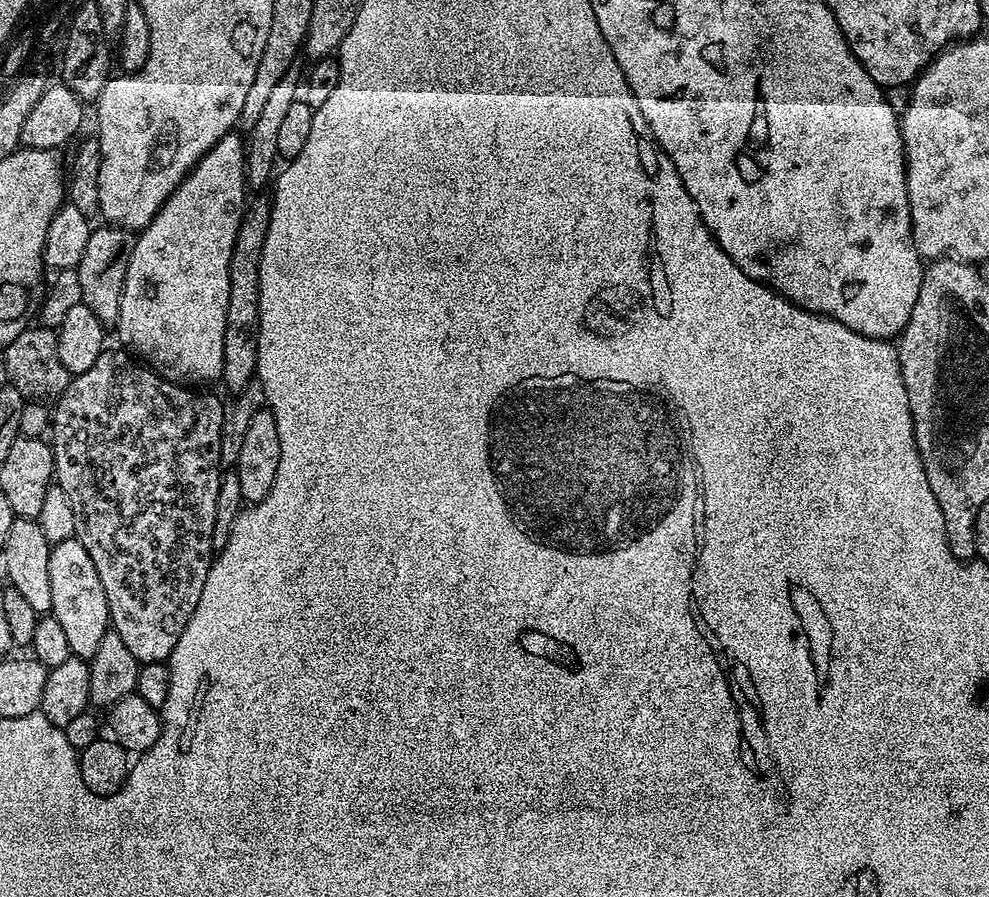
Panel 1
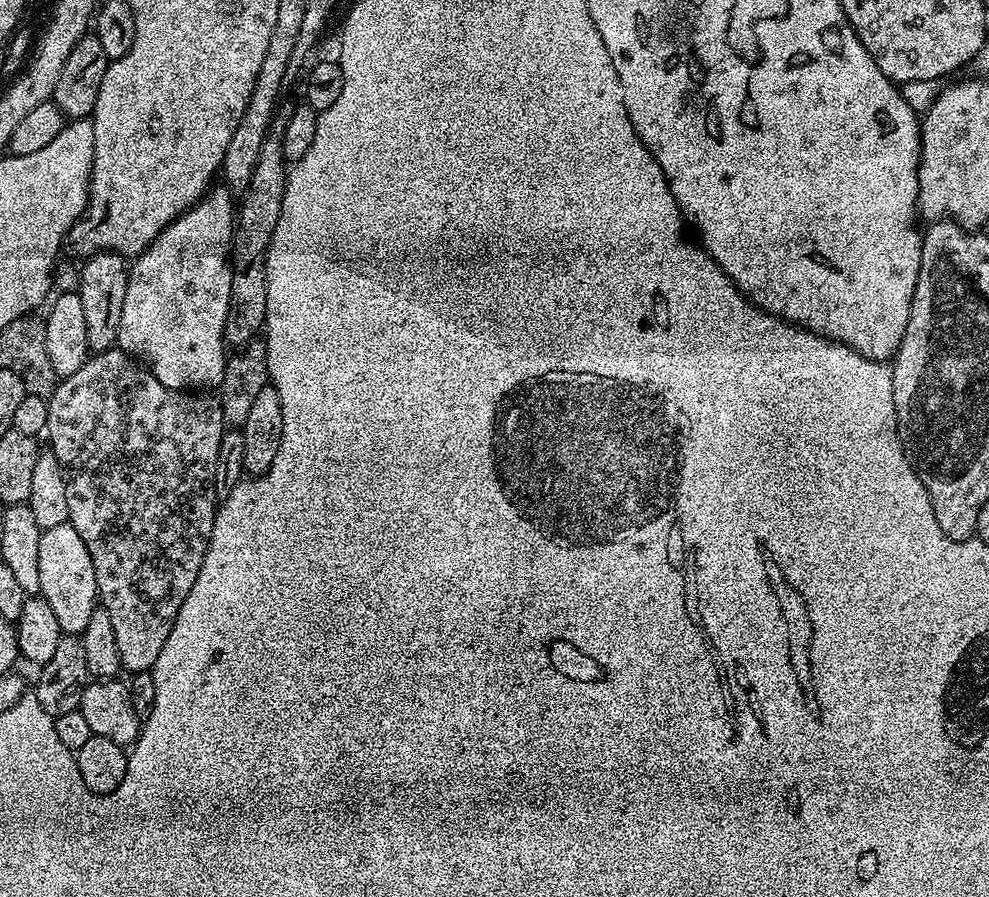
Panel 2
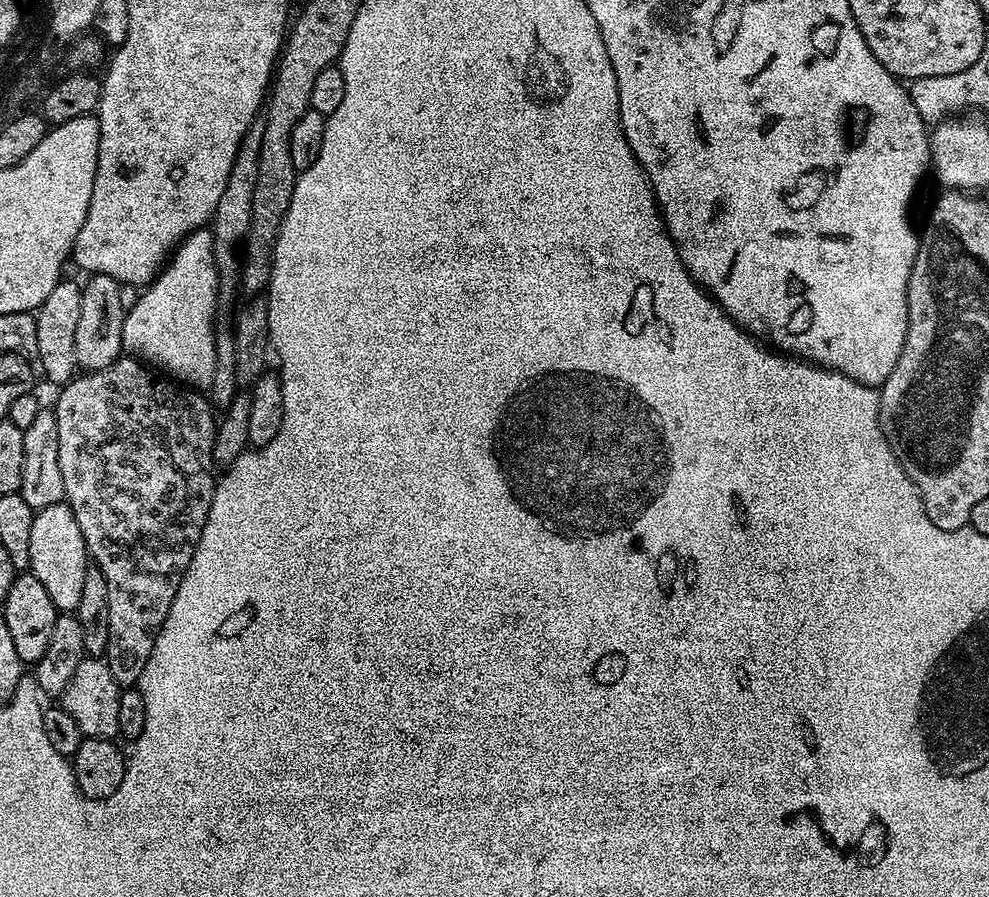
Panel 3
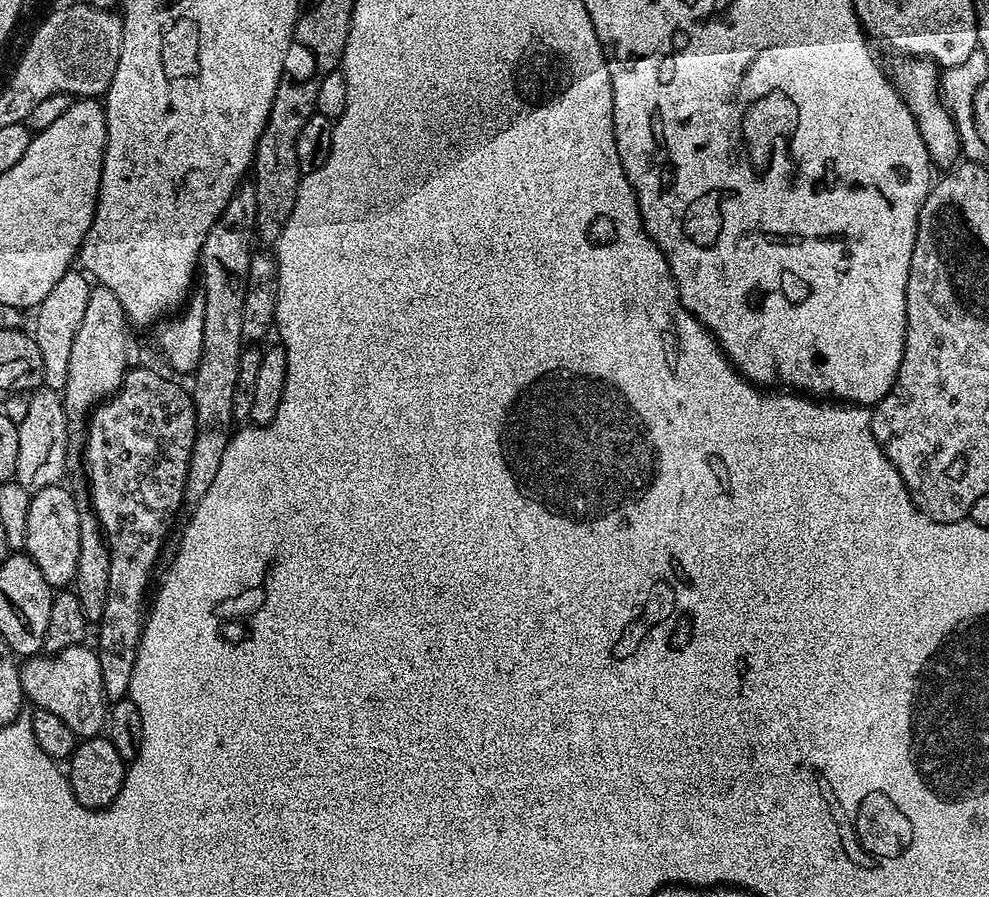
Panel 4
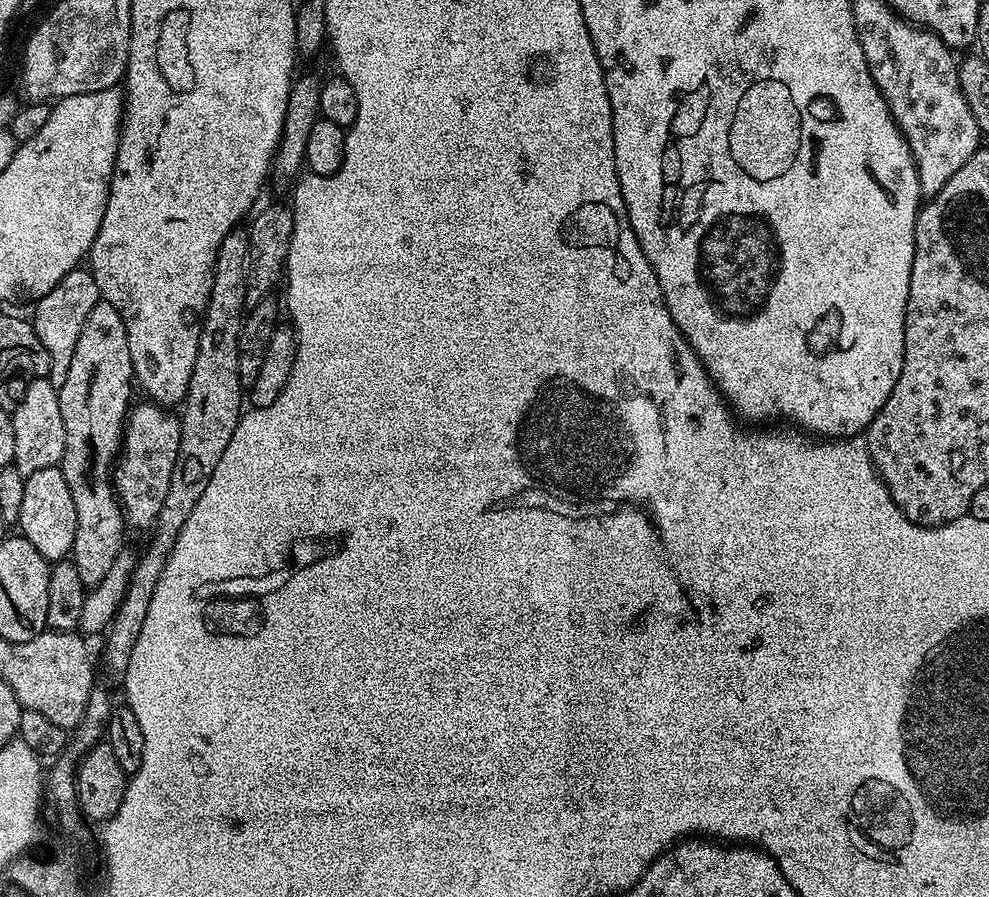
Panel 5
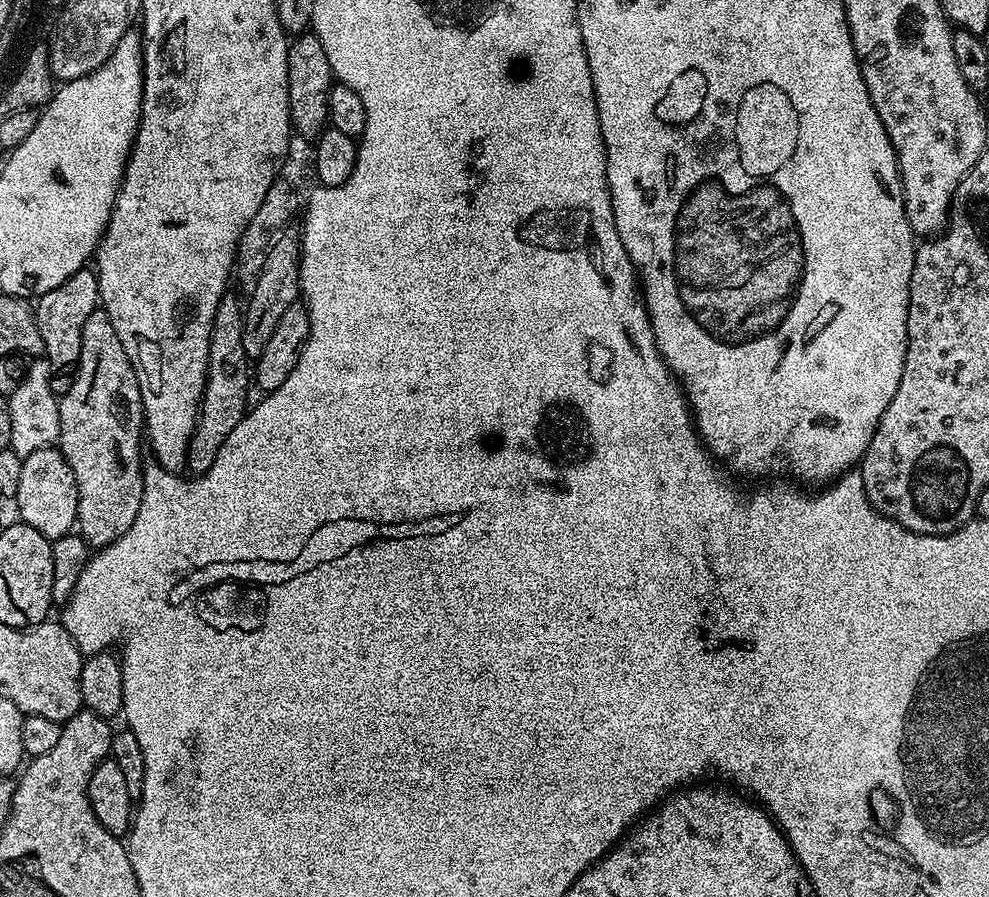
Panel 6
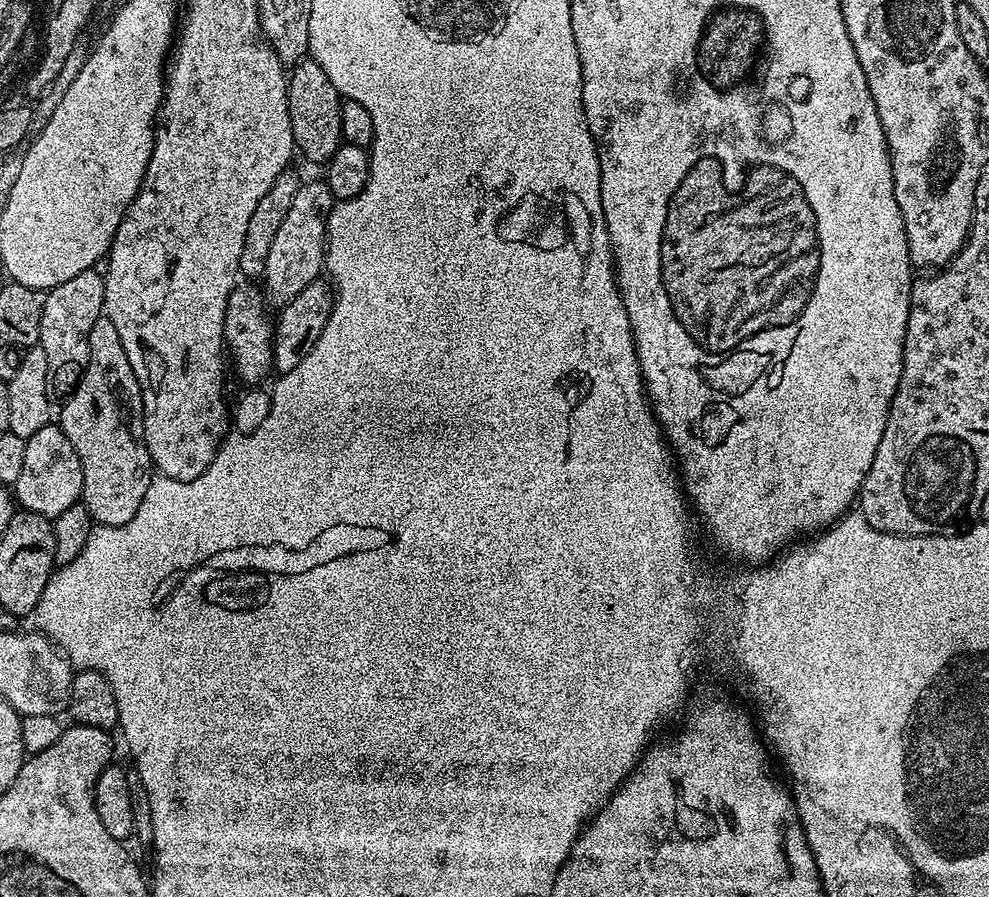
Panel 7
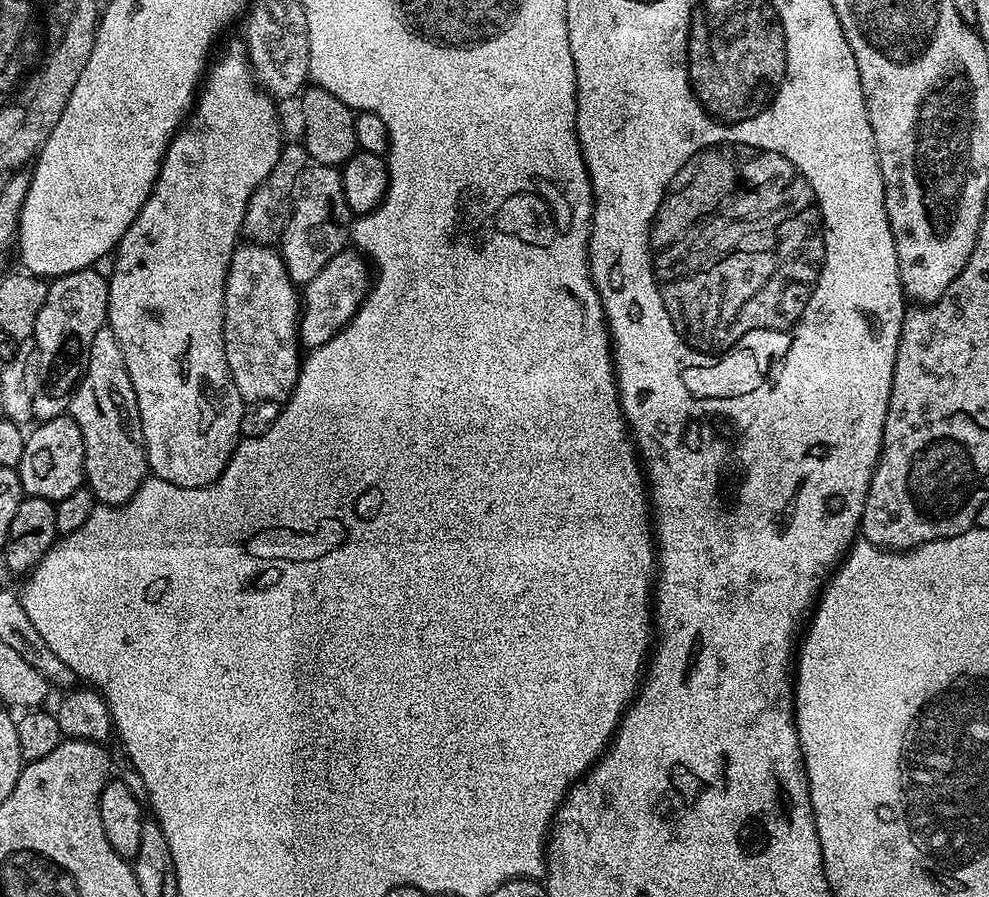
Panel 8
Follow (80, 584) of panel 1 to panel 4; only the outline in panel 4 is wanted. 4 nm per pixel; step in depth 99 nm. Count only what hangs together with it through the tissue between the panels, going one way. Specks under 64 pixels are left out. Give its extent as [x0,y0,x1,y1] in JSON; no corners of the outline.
[24,483,80,590]

